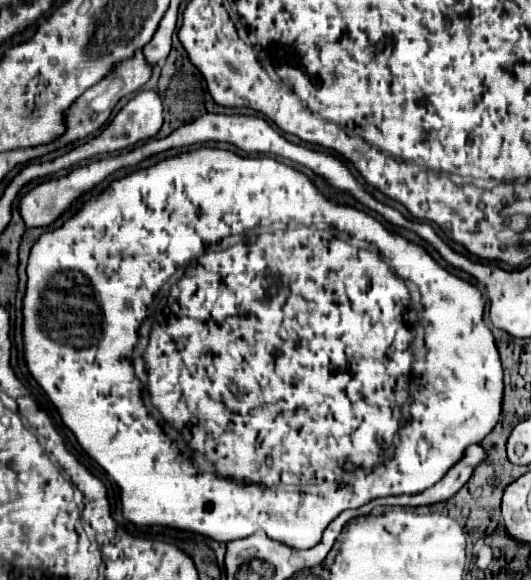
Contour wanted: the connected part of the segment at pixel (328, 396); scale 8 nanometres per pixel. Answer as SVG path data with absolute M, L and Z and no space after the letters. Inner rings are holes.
M203 147L203 149L197 149L197 151L183 153L183 155L179 155L179 157L165 159L165 161L161 161L161 163L149 167L149 169L135 171L135 173L127 175L125 179L117 179L117 181L113 181L113 183L111 183L99 197L89 199L89 201L79 209L79 213L73 215L63 227L59 227L59 229L55 229L55 231L49 231L49 233L43 233L43 235L37 239L37 243L33 245L31 255L29 255L27 275L29 275L29 281L27 281L25 301L23 301L23 315L25 315L25 321L23 321L23 339L25 339L25 361L27 361L27 367L29 367L31 375L33 375L33 379L43 387L43 391L47 393L47 397L53 401L53 405L55 405L55 409L59 411L63 423L73 431L73 435L77 437L79 445L81 445L81 447L83 447L83 449L85 449L85 451L87 451L87 453L89 453L89 455L91 455L91 457L93 457L93 459L95 459L95 461L97 461L97 463L99 463L99 465L113 477L113 479L115 479L115 483L117 483L119 489L121 489L123 517L129 519L129 521L135 523L135 525L167 525L167 527L179 527L179 529L197 531L197 533L201 533L201 535L207 535L207 537L211 537L211 539L215 539L215 541L225 541L225 543L235 541L235 539L245 539L245 537L249 537L249 535L253 535L253 533L257 533L257 531L263 531L269 539L281 541L281 543L285 543L285 545L289 545L289 547L295 547L295 549L315 547L315 545L321 541L321 535L323 535L323 531L327 529L327 525L329 525L341 511L351 509L351 507L361 507L361 505L369 503L369 499L375 499L375 497L387 497L387 495L415 495L415 493L421 493L421 491L433 487L437 481L443 479L445 471L449 471L449 467L451 467L453 463L457 463L457 459L463 457L463 451L465 451L469 445L473 445L473 443L481 443L483 437L485 437L485 435L497 425L497 421L501 419L503 371L501 371L501 361L499 361L499 353L497 353L497 347L495 347L495 339L493 339L491 331L487 329L487 325L483 323L483 303L485 303L485 301L483 301L481 291L479 291L475 285L471 285L471 283L467 283L467 281L463 281L463 279L451 275L449 271L445 271L437 261L431 259L431 255L429 255L423 247L419 247L419 245L415 245L415 243L411 243L411 241L407 241L407 239L403 239L403 237L399 237L399 235L395 235L395 233L389 233L389 231L387 231L379 221L375 221L373 217L369 217L369 215L365 215L365 213L361 213L361 211L357 211L357 209L341 207L341 205L337 205L337 203L327 201L303 173L295 171L293 167L289 167L289 165L285 165L285 163L275 161L273 157L263 157L263 159L261 159L261 157L241 157L241 155L235 155L235 153L231 153L231 151ZM231 235L239 235L239 237L243 237L243 239L241 239L237 245L233 245L233 247L229 247L229 249L225 249L225 251L207 251L209 245L217 245L219 241L223 241L225 237L231 237ZM333 239L339 239L339 241L343 241L343 243L349 243L351 249L331 249L331 241L333 241ZM403 279L411 283L417 283L417 287L419 287L419 291L421 291L421 303L425 303L425 311L421 311L423 330L413 330L414 337L412 341L411 331L409 331L409 325L407 325L407 319L409 319L409 313L411 313L409 291L407 291ZM167 285L169 285L169 291L167 291L167 293L163 291L163 295L159 295L159 301L163 301L163 315L167 315L167 319L161 321L161 323L155 323L155 327L153 327L153 331L151 331L149 353L145 353L147 373L149 373L149 385L155 385L155 397L153 397L153 399L155 399L155 407L161 411L163 419L165 419L167 423L171 423L173 427L177 427L179 431L183 431L183 439L187 441L187 445L189 445L193 451L201 451L201 453L215 465L215 471L203 471L203 469L199 469L197 463L193 461L193 451L191 451L191 449L181 451L177 445L173 445L173 443L175 443L173 439L167 439L167 435L165 435L165 431L163 431L163 425L161 425L155 417L151 417L149 409L147 409L145 403L143 403L143 385L141 385L141 381L137 379L135 369L133 369L133 365L131 365L131 355L133 355L133 347L135 347L135 339L137 339L139 325L151 315L151 301L153 301L153 297L155 297L161 289L165 289ZM409 343L410 349L414 355L412 366ZM423 344L425 345L425 349L427 349L425 361L422 358ZM397 435L399 435L399 443L393 447L393 441L395 441ZM283 479L293 479L293 483L289 483L289 485L299 485L299 487L307 487L307 489L305 489L305 491L301 491L301 489L299 489L299 491L285 491L285 489L281 489L281 485L287 485L287 483L283 483Z

